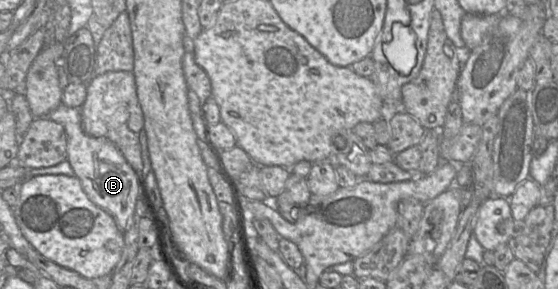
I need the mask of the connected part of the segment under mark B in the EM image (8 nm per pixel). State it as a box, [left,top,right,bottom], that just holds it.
[47,104,139,232]

